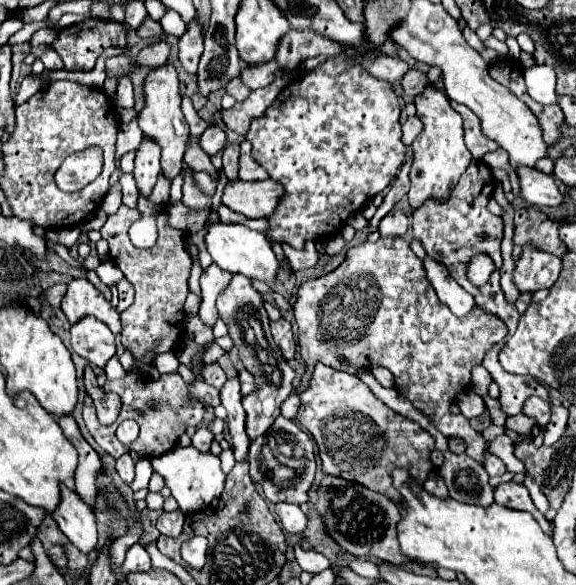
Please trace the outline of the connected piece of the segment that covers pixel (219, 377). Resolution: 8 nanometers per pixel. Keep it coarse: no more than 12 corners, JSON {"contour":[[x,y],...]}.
{"contour":[[219,363],[203,369],[205,383],[221,389],[227,381]]}

